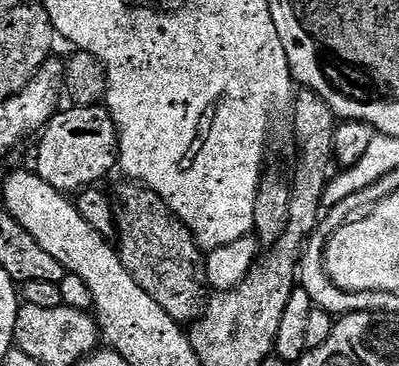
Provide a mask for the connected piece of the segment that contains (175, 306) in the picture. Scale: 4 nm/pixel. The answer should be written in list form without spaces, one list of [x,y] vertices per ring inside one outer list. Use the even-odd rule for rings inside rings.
[[[125,184],[121,190],[121,202],[114,205],[117,217],[115,245],[123,260],[123,268],[131,272],[135,284],[167,312],[175,321],[192,324],[205,313],[207,283],[205,281],[206,255],[186,228],[163,204],[153,190],[137,184]]]

